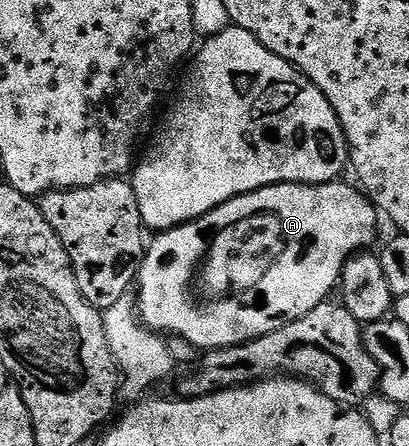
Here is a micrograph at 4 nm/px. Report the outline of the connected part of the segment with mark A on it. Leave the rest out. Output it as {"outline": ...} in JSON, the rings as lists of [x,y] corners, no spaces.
{"outline":[[[345,180],[336,182],[324,182],[318,186],[305,186],[301,182],[284,182],[278,186],[264,186],[253,190],[249,194],[240,194],[237,198],[227,200],[221,206],[216,206],[211,212],[207,212],[202,218],[196,218],[193,222],[184,222],[183,225],[173,230],[162,230],[157,238],[148,243],[145,258],[141,261],[141,273],[137,275],[135,283],[135,297],[137,309],[141,315],[141,321],[150,330],[160,332],[165,336],[182,338],[189,341],[201,352],[207,350],[222,350],[228,346],[244,346],[247,342],[254,342],[268,334],[274,334],[279,328],[307,316],[311,308],[326,301],[329,294],[338,289],[343,268],[355,254],[370,249],[369,246],[377,238],[378,207],[369,201],[368,197],[356,185],[348,186]]]}

